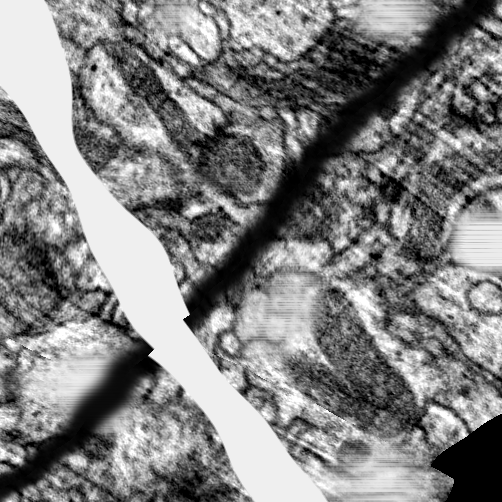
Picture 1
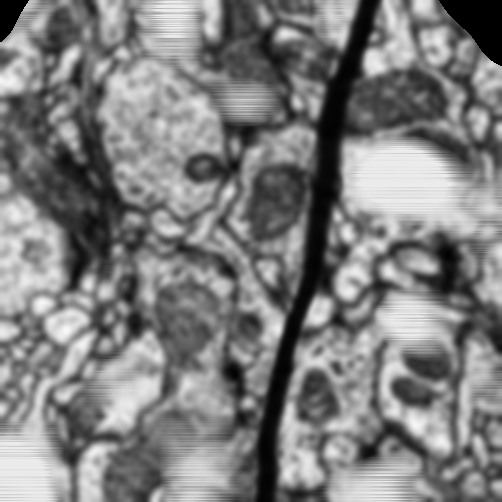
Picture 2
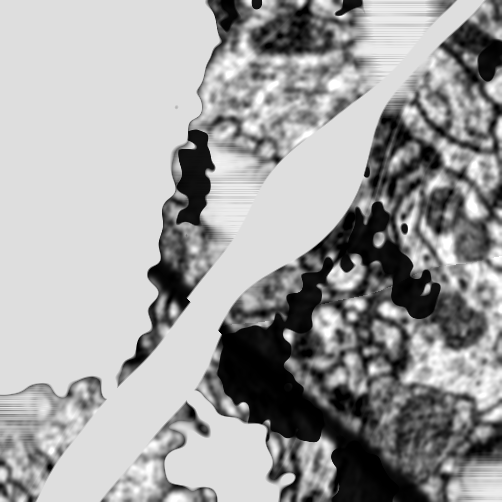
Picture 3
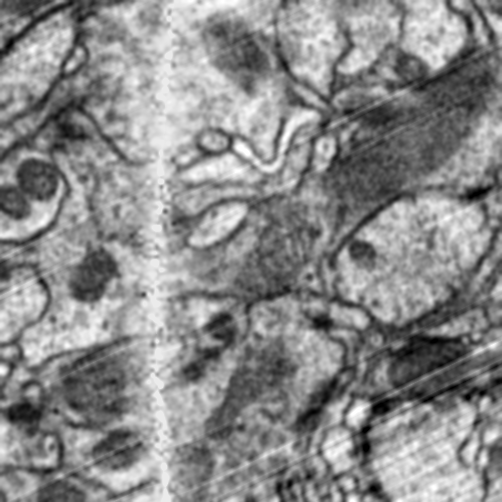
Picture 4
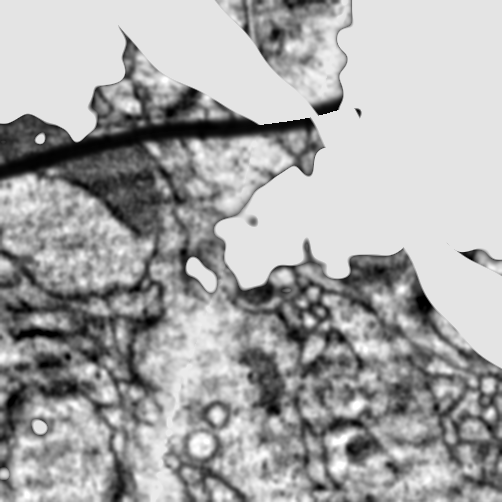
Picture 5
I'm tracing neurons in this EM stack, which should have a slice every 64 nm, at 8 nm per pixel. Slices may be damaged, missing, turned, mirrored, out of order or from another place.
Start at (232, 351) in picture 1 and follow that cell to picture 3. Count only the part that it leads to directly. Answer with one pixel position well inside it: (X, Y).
(266, 152)

